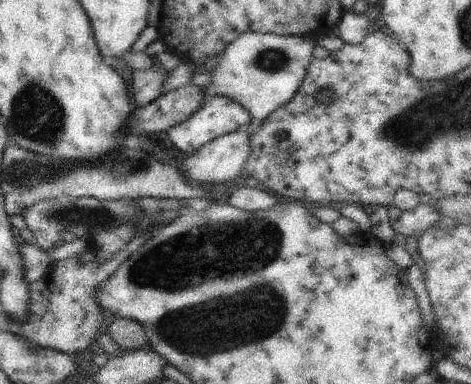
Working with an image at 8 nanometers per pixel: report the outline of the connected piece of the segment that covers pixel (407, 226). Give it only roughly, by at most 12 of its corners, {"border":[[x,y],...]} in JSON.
{"border":[[437,205],[387,208],[396,238],[423,235],[442,220]]}

